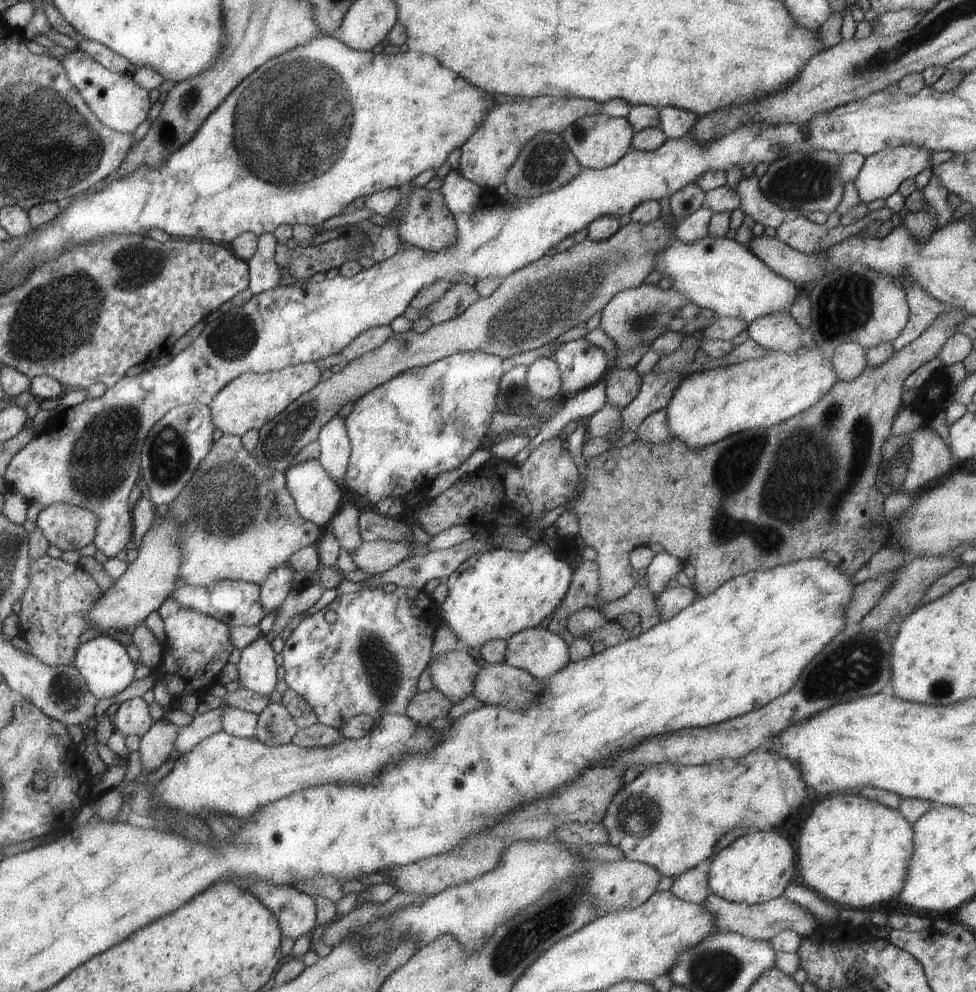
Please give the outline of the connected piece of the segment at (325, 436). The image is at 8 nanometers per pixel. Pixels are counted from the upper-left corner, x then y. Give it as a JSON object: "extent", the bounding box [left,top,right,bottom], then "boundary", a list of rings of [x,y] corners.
{"extent":[317,415,350,484],"boundary":[[[335,415],[328,420],[321,428],[317,437],[320,453],[318,461],[323,470],[338,484],[340,480],[344,481],[343,475],[347,470],[348,458],[350,455],[350,442],[347,436],[346,424],[344,418]]]}

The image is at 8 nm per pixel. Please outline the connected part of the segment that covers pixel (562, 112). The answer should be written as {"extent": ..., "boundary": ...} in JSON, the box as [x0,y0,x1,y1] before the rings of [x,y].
{"extent":[457,98,601,190],"boundary":[[[529,98],[521,102],[497,104],[497,108],[488,112],[479,128],[460,146],[457,170],[467,180],[487,190],[494,190],[504,182],[509,167],[535,134],[554,131],[559,135],[567,125],[574,123],[579,117],[588,117],[600,112],[601,102],[583,98]]]}

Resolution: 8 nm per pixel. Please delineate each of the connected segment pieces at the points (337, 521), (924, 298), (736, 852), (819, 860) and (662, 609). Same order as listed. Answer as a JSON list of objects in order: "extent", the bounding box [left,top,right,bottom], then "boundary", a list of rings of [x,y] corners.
[{"extent":[329,502,362,552],"boundary":[[[347,502],[334,512],[329,519],[331,532],[341,547],[350,552],[359,546],[362,541],[358,529],[359,508],[353,502]]]},{"extent":[890,280,948,351],"boundary":[[[906,280],[903,288],[909,314],[903,330],[890,342],[895,351],[913,342],[935,319],[948,311],[948,305],[932,299],[919,285]]]},{"extent":[706,830,795,905],"boundary":[[[779,830],[748,831],[719,849],[706,874],[709,892],[725,900],[748,905],[764,903],[781,895],[795,870],[795,852],[777,832]]]},{"extent":[797,794,914,910],"boundary":[[[843,794],[831,796],[815,806],[803,825],[801,840],[797,840],[797,870],[801,880],[816,894],[831,904],[854,910],[869,908],[872,904],[883,905],[893,900],[903,886],[908,860],[914,847],[912,824],[898,810],[885,808],[874,800],[861,795]]]},{"extent":[654,585,699,621],"boundary":[[[683,585],[665,587],[655,598],[654,605],[661,621],[673,618],[680,610],[699,598],[696,590]]]}]

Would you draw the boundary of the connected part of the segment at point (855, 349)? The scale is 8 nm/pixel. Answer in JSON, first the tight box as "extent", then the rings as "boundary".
{"extent":[829,342,866,381],"boundary":[[[851,342],[836,346],[829,360],[837,381],[857,378],[866,366],[864,349]]]}

